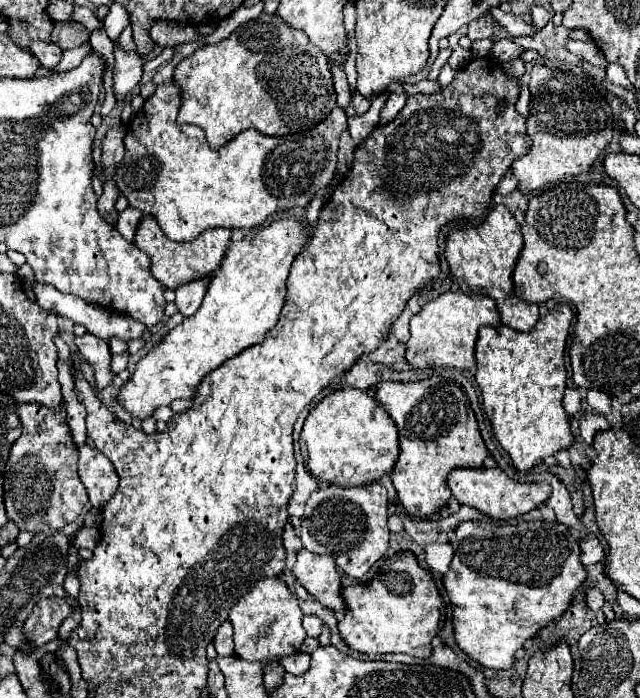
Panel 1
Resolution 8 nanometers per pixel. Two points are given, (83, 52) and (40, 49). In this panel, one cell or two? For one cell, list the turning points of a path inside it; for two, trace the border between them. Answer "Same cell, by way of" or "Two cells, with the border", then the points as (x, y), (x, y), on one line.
Two cells, with the border (52, 71), (52, 69), (55, 69), (59, 65), (59, 62), (63, 57), (63, 51)

